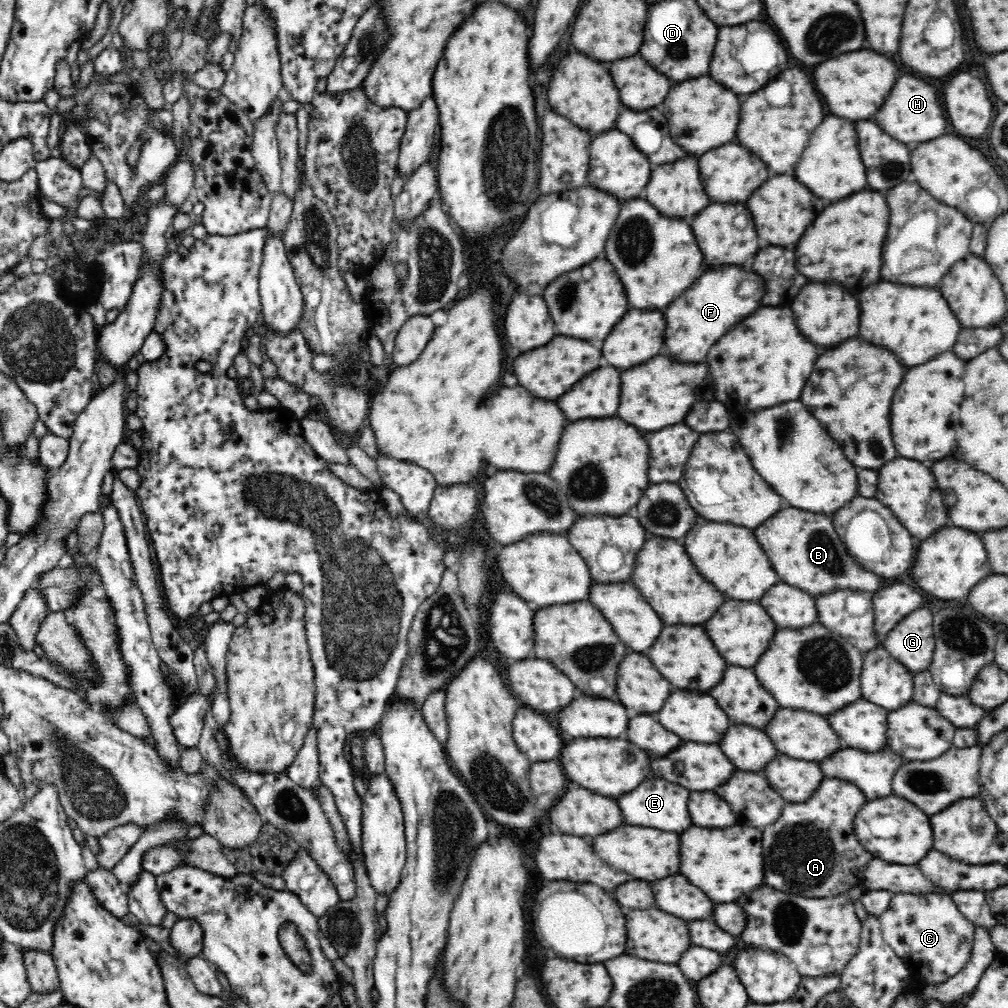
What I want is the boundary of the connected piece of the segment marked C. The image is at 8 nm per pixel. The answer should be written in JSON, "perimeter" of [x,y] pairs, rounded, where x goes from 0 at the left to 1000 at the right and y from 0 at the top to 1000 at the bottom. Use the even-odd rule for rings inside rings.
{"perimeter":[[[887,886],[881,903],[872,910],[876,932],[918,974],[936,975],[948,968],[965,944],[968,918],[948,900],[941,887]]]}

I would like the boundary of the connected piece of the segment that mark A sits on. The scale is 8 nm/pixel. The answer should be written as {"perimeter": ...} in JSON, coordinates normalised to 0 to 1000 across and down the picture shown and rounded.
{"perimeter":[[[821,772],[804,795],[782,798],[766,819],[757,821],[760,877],[798,890],[823,890],[859,878],[857,863],[868,849],[855,839],[847,823],[849,808],[859,796],[853,780]]]}

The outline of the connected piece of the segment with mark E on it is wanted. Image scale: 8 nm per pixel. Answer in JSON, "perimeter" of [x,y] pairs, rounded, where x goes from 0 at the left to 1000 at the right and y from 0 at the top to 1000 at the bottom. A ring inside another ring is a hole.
{"perimeter":[[[645,772],[637,776],[631,784],[615,790],[615,802],[619,804],[619,812],[623,817],[643,819],[663,825],[679,825],[687,819],[687,810],[683,804],[683,792],[685,792],[683,788],[685,784],[675,778],[667,778],[659,772]]]}

